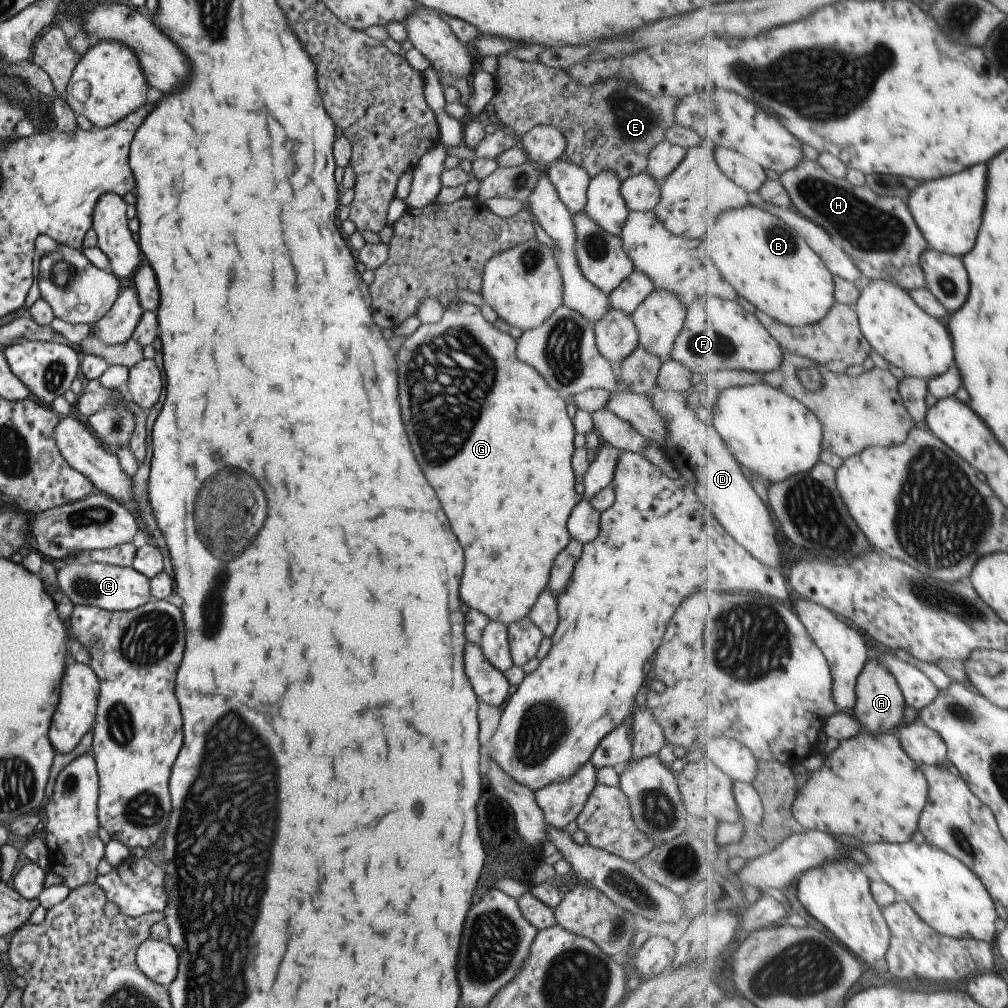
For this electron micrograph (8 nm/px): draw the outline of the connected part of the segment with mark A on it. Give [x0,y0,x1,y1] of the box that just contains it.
[855,656,906,733]

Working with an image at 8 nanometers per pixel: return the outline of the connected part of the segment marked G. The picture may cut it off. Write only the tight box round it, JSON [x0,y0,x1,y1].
[397,300,580,625]

